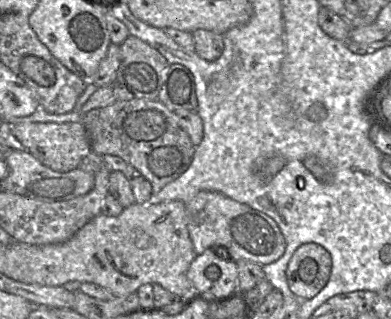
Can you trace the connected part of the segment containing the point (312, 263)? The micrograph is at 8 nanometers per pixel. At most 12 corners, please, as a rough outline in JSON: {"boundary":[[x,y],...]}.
{"boundary":[[303,244],[288,263],[287,284],[298,300],[327,285],[331,256]]}

